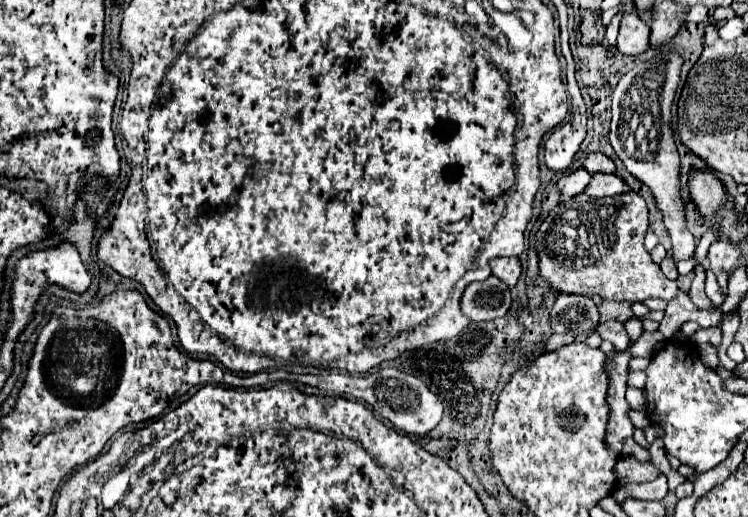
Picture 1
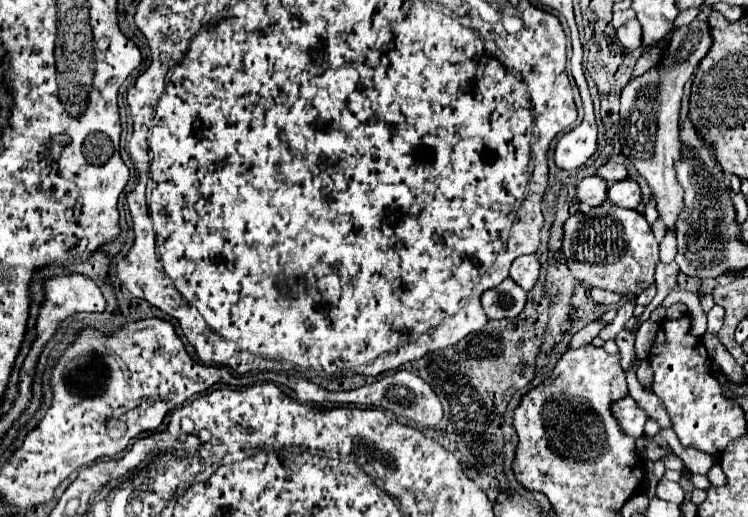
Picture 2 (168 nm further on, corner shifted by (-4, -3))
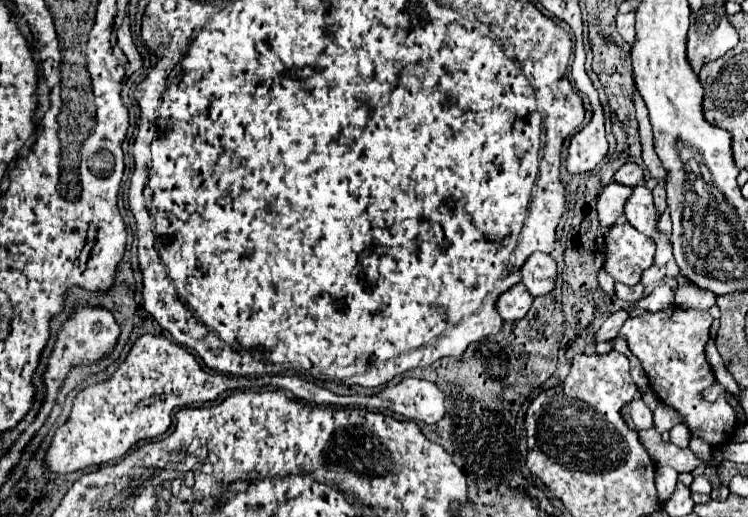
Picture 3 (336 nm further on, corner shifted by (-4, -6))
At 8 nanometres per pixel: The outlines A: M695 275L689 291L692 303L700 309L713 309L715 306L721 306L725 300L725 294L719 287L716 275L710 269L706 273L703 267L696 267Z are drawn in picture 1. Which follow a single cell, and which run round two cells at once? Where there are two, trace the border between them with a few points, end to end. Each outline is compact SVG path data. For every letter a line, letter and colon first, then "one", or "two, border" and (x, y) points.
A: two, border (705, 272), (704, 292), (715, 305)

